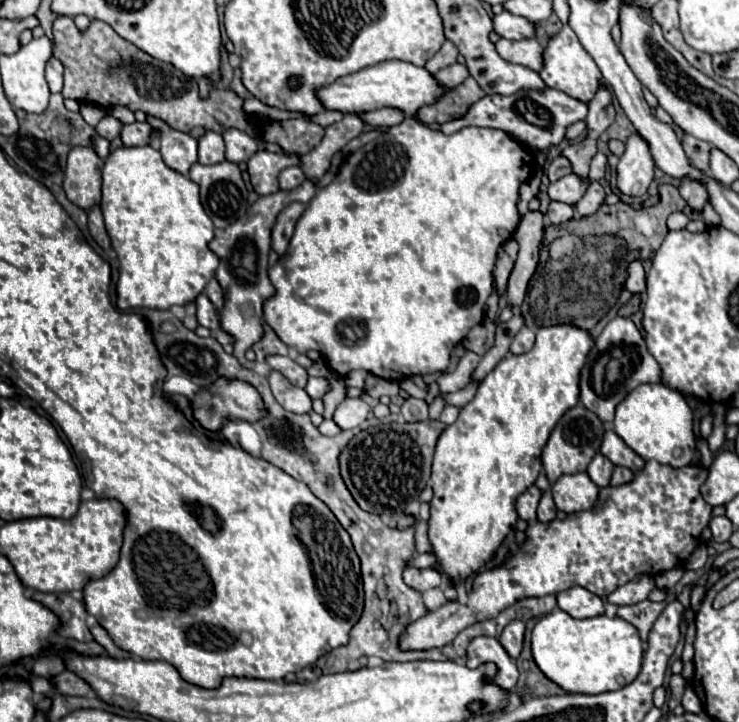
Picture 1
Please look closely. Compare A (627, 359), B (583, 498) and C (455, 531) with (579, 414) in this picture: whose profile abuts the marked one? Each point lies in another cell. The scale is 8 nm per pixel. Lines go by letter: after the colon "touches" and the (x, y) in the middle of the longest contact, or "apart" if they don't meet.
A: touches (594, 413)
B: touches (569, 473)
C: touches (550, 433)

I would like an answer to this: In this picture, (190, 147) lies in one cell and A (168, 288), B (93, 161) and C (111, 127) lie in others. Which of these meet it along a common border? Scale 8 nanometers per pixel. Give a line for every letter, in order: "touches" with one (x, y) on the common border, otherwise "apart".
A: touches (167, 164)
B: apart
C: apart

